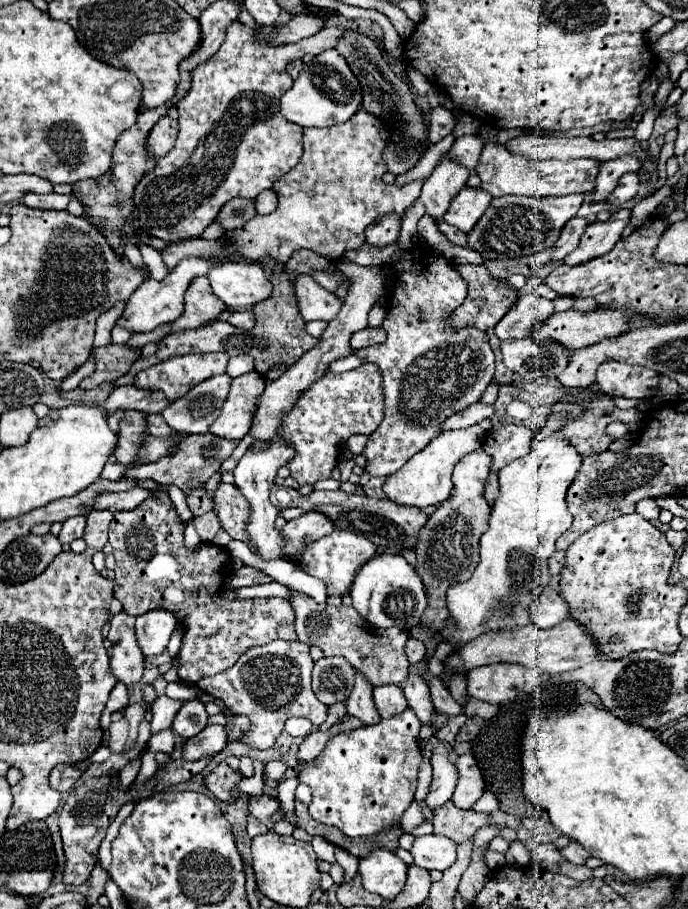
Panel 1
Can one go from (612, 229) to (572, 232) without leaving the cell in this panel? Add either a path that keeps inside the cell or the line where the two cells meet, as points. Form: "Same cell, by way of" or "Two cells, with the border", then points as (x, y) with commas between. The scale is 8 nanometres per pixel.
Two cells, with the border (563, 262), (564, 257), (572, 253), (572, 251), (579, 245), (580, 239), (582, 238), (582, 235), (584, 234), (584, 231), (588, 228), (589, 224)

